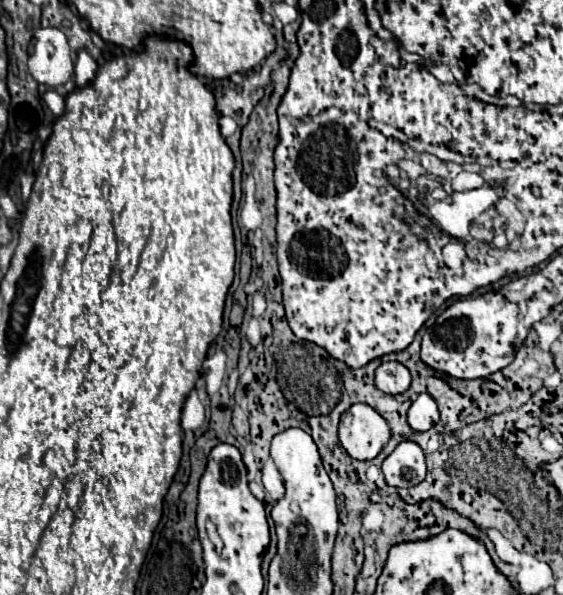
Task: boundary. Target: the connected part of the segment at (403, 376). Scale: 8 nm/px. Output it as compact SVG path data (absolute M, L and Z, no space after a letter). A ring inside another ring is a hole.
M386 361L386 363L382 363L382 365L376 369L374 381L376 381L376 387L378 387L382 393L398 395L398 393L406 391L406 387L410 387L412 377L410 377L408 369L406 369L402 363Z

